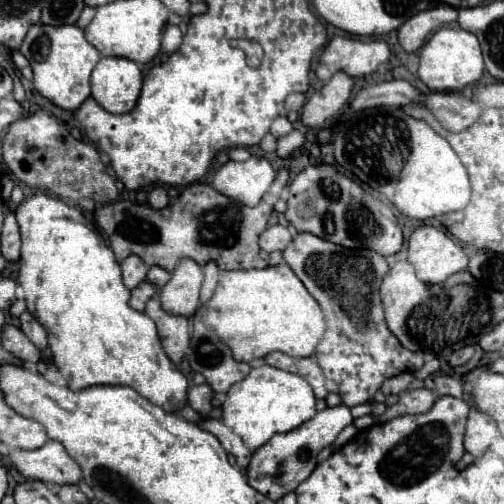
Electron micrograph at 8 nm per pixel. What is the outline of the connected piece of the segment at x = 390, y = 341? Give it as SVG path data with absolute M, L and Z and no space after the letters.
M300 232L284 250L284 260L326 314L326 334L316 348L316 358L324 376L340 386L346 406L370 402L386 378L417 371L424 365L423 352L404 348L384 322L384 308L378 294L380 282L388 272L384 256L368 248L350 250Z

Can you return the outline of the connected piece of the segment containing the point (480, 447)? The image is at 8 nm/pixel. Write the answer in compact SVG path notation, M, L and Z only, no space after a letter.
M472 408L468 414L468 424L466 424L466 438L464 438L464 448L470 452L474 458L480 458L490 442L498 436L496 422L490 420L488 414Z

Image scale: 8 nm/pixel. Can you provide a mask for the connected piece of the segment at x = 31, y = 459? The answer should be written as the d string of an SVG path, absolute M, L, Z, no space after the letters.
M48 440L38 450L10 450L10 462L26 478L54 482L54 484L78 484L82 480L82 468L72 460L58 440Z

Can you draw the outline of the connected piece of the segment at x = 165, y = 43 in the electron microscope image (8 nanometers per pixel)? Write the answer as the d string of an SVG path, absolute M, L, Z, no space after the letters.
M166 26L164 28L164 36L162 36L162 52L164 54L172 54L180 48L182 44L182 32L178 26Z

